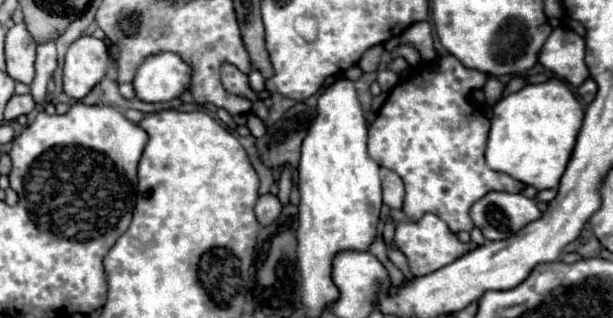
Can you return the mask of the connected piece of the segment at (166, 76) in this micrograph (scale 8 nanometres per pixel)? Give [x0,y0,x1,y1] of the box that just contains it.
[134,51,190,103]

